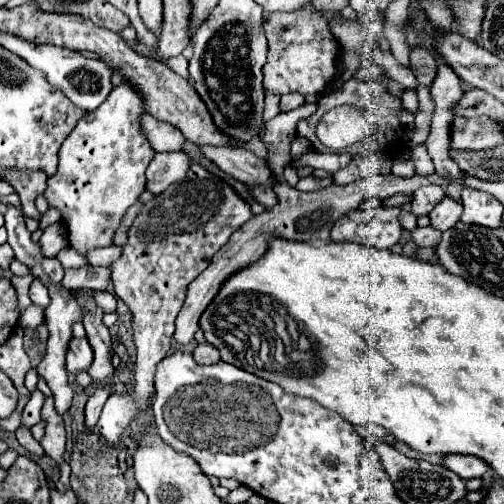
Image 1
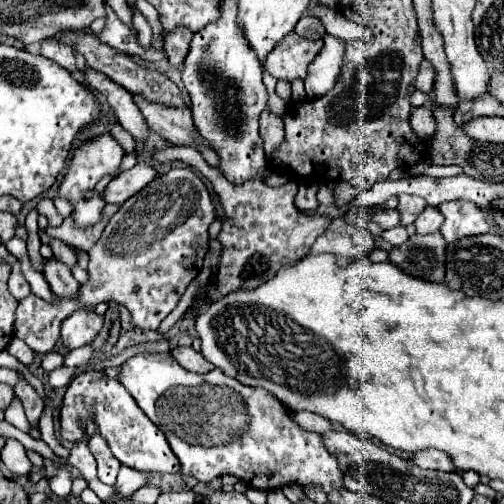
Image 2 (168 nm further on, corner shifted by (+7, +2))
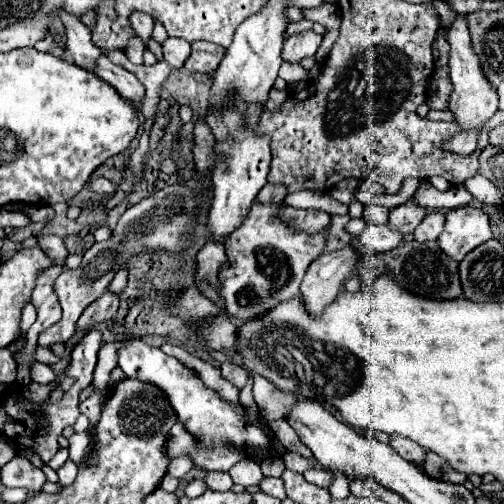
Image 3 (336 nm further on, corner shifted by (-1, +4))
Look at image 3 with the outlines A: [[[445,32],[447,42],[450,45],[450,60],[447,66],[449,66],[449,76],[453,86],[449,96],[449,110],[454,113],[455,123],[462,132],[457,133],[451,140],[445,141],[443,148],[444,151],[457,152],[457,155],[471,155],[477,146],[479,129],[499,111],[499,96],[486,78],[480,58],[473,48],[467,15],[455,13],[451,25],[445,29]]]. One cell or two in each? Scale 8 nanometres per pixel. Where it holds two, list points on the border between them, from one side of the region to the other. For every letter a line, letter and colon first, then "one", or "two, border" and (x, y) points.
A: one

